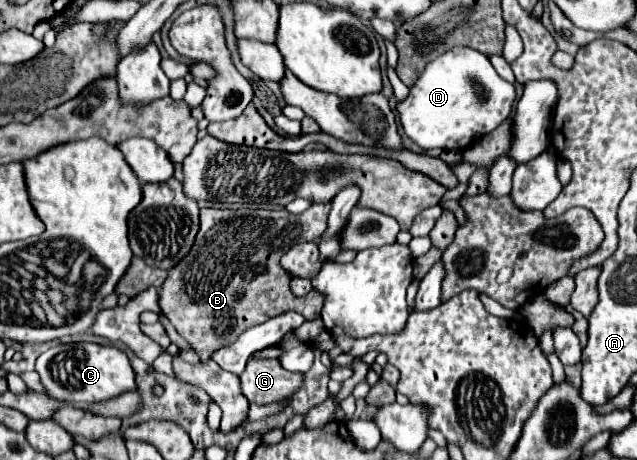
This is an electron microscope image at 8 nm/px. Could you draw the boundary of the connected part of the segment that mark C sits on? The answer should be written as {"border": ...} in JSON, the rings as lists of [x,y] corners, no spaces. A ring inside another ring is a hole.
{"border":[[[70,342],[48,348],[38,356],[36,372],[40,374],[40,382],[50,398],[70,404],[94,404],[102,400],[112,400],[114,396],[122,396],[122,392],[138,388],[136,372],[122,350],[90,342]]]}

